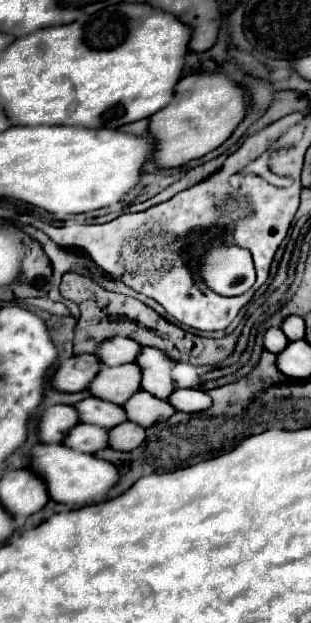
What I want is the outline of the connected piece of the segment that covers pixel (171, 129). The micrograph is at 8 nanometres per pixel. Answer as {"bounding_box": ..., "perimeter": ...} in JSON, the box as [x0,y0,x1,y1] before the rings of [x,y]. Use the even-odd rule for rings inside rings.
{"bounding_box":[150,72,248,168],"perimeter":[[[224,72],[190,74],[176,86],[174,100],[150,116],[150,132],[156,138],[156,162],[162,168],[178,168],[194,158],[202,158],[224,144],[246,118],[248,90]]]}

